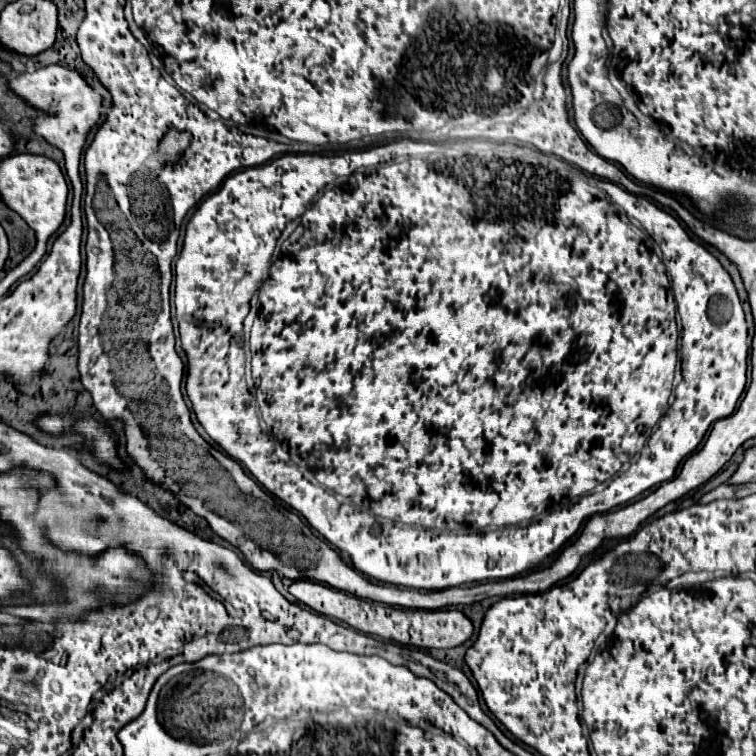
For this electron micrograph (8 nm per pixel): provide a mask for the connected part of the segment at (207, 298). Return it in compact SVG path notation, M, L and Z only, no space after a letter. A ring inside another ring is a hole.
M401 139L401 141L395 141L395 143L383 145L383 147L371 147L371 149L365 149L365 151L349 151L345 155L335 155L335 157L327 157L327 155L281 155L281 157L269 161L267 165L243 169L243 171L231 175L229 179L225 179L221 189L215 191L213 195L209 195L199 205L199 209L193 213L193 217L189 219L189 223L185 227L183 249L181 249L179 259L175 263L175 307L177 307L181 345L183 345L185 353L187 353L187 361L189 361L187 385L185 387L187 387L187 395L191 399L191 407L195 411L195 417L203 425L205 433L229 457L233 457L237 463L247 467L247 471L270 494L295 509L295 511L299 511L309 521L309 525L315 527L333 547L337 547L339 551L349 553L349 557L351 557L351 561L353 561L357 571L361 571L363 575L367 575L367 577L371 577L375 581L381 581L381 583L391 583L391 585L397 585L397 587L411 587L411 589L425 589L425 591L439 591L439 589L457 587L457 585L463 585L463 583L479 583L479 581L489 581L489 579L517 577L517 575L533 569L535 565L539 565L545 557L549 557L555 551L559 551L579 531L581 523L587 517L591 517L591 515L595 515L599 511L611 511L613 507L625 505L625 503L633 501L635 497L639 497L641 493L645 493L647 489L651 489L651 487L655 487L655 485L659 485L663 481L669 481L675 475L679 463L697 449L697 445L701 443L701 439L707 433L707 429L717 419L729 417L735 411L735 403L739 401L747 382L747 323L745 323L745 313L743 313L743 307L741 307L741 301L739 295L737 295L735 285L731 281L729 273L723 269L723 265L701 243L693 241L689 237L689 233L681 227L681 223L671 213L667 213L665 209L659 209L649 199L637 197L633 193L627 193L625 189L621 189L619 185L615 185L611 181L603 181L603 179L597 179L593 175L587 175L579 167L569 165L567 161L563 161L563 159L559 159L555 155L545 155L541 151L535 151L531 147L521 147L521 145L515 145L515 143L493 143L493 141L425 143L425 141ZM293 217L299 217L301 221L299 221L297 229L291 233L291 237L285 239L285 241L289 241L285 247L291 247L291 257L289 257L289 253L285 253L285 249L281 249L277 261L271 263L271 255L273 255L273 249L277 245L277 239L281 237L281 231L285 229L285 225L289 221L293 221ZM631 217L637 219L643 225L643 229L633 225ZM653 241L657 241L659 249L663 251L665 265L657 257L657 253L653 249ZM665 269L667 269L667 273L669 273L669 277L673 281L673 295L677 297L677 313L681 315L681 323L683 323L683 341L681 341L683 381L675 388L675 400L669 409L667 409L667 399L671 395L671 383L673 383L679 357L678 331L675 321L676 303L674 296L671 295L671 287L669 287L669 279L667 279ZM255 291L259 293L259 303L261 305L259 305L259 315L255 319L255 325L251 329L251 339L249 339L251 355L253 355L251 357L251 377L253 377L253 381L251 381L251 387L249 387L247 382L245 383L245 353L243 353L243 345L241 343L243 343L243 319L249 313L249 301L251 301ZM277 443L279 443L281 451L287 453L287 455L277 455L275 453ZM619 471L621 471L621 479L611 479ZM605 481L609 481L609 485L605 489L593 491L599 483L605 483Z

